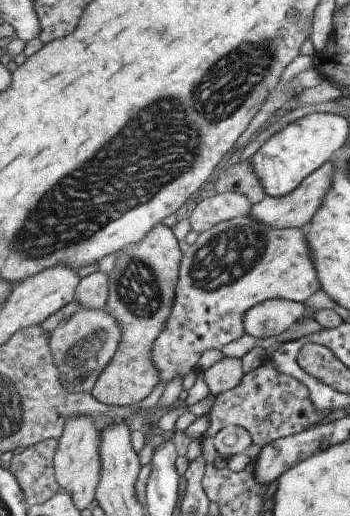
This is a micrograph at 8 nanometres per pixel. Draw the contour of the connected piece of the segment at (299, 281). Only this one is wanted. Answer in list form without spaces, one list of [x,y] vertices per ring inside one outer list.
[[[250,215],[236,216],[217,223],[201,233],[198,241],[185,251],[181,280],[177,287],[177,301],[173,305],[173,313],[165,325],[164,333],[158,336],[156,351],[153,353],[153,360],[161,373],[161,381],[168,384],[177,377],[186,377],[192,371],[198,371],[198,363],[208,349],[221,350],[226,343],[240,339],[246,334],[245,313],[255,305],[274,298],[305,302],[319,289],[321,285],[304,229],[273,228],[256,221]]]

